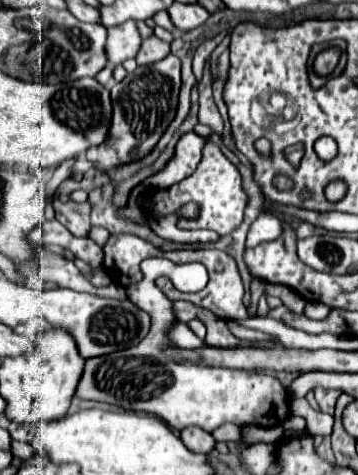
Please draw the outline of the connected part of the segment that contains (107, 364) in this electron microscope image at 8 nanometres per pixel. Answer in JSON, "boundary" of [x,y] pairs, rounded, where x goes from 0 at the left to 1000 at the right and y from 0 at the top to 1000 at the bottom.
{"boundary":[[[408,589],[358,602],[352,619],[385,648],[419,653],[419,703],[385,728],[369,728],[369,737],[330,737],[240,758],[240,775],[212,821],[218,838],[302,846],[346,863],[413,867],[453,880],[486,905],[508,905],[514,897],[559,897],[564,905],[592,909],[631,888],[754,901],[804,884],[804,817],[777,796],[648,775],[503,771],[475,754],[458,754],[458,733],[486,728],[464,712],[469,686],[492,674],[480,661],[480,636],[430,594]]]}

